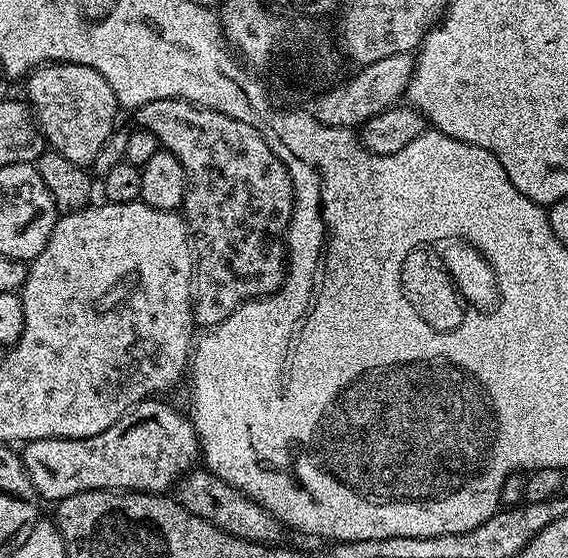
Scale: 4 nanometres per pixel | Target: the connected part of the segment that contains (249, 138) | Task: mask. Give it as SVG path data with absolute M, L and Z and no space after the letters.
M158 99L154 103L146 103L140 109L135 110L135 124L142 129L149 129L160 140L160 147L173 153L182 163L182 171L186 171L186 195L182 206L182 216L188 222L188 231L192 242L194 254L194 276L192 278L192 315L197 326L215 327L221 325L239 305L245 305L248 301L255 301L257 297L269 297L277 293L283 285L286 276L286 262L288 251L286 238L288 236L288 224L292 218L292 180L286 171L286 167L270 151L266 139L250 123L242 123L238 119L230 119L230 115L222 115L213 109L204 109L191 101L182 99Z

